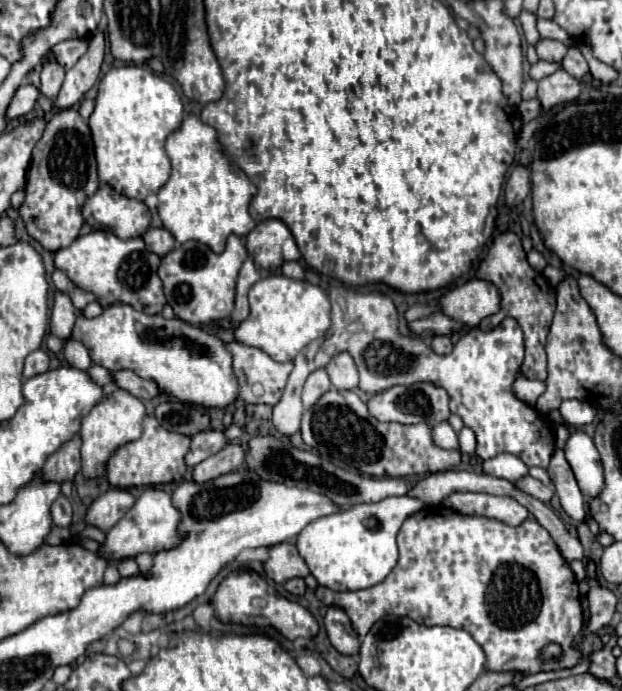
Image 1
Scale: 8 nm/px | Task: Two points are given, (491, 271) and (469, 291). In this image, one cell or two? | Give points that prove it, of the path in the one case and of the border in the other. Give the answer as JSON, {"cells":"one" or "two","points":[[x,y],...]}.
{"cells":"two","points":[[473,277],[491,282],[496,286],[497,293],[500,293],[500,309],[495,314],[486,316],[480,322],[479,327]]}

